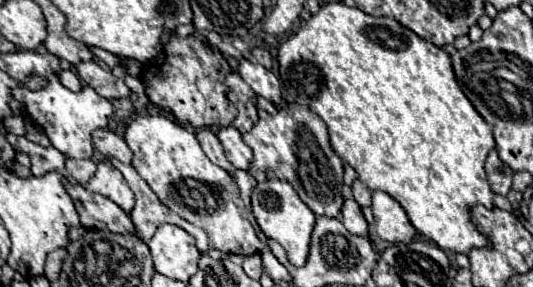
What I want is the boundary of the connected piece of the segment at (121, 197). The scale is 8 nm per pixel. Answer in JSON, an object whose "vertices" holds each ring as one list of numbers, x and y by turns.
{"vertices":[[108,159,98,163,94,177,84,187,92,193,100,193,100,195,112,199,126,213,132,211,132,207,134,207,134,193,130,191,126,179,122,179,122,173]]}

